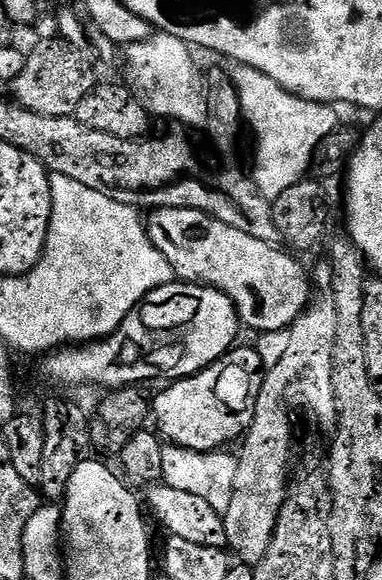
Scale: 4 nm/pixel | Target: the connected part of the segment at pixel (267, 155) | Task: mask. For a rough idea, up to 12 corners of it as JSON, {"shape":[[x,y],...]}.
{"shape":[[255,68],[231,75],[253,132],[251,177],[272,202],[338,129]]}

